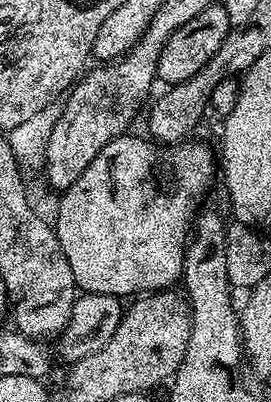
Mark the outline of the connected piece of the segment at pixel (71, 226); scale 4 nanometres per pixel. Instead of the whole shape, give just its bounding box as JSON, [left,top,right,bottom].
[54,134,218,297]

